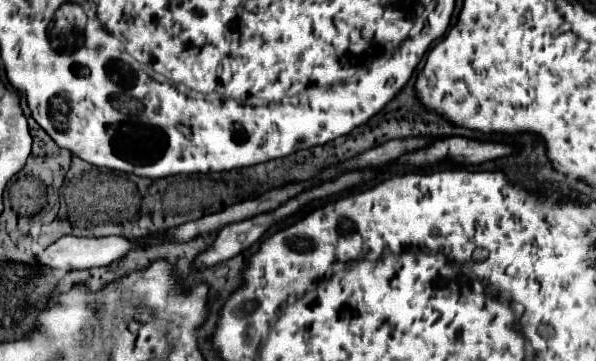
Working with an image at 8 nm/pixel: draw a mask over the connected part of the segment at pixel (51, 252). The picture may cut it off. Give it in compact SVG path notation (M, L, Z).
M63 236L33 260L45 268L55 268L61 272L69 272L75 268L93 268L105 266L113 260L121 258L129 252L129 240L121 236L105 236L105 238L77 238Z

